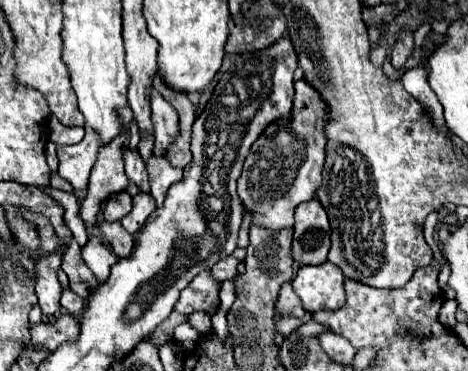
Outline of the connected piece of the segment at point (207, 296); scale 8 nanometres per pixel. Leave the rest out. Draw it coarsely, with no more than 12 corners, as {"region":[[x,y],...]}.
{"region":[[200,272],[184,288],[176,310],[214,314],[220,284]]}

